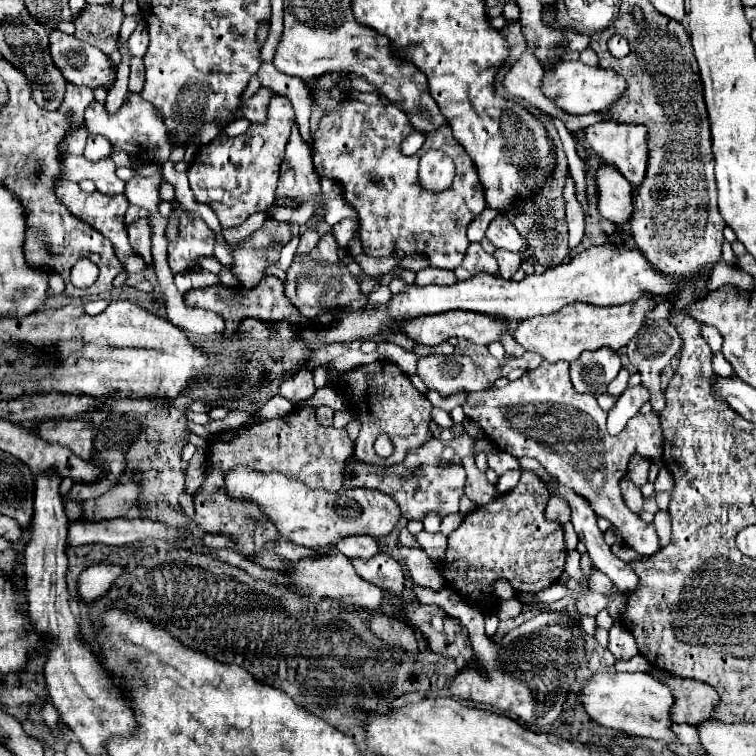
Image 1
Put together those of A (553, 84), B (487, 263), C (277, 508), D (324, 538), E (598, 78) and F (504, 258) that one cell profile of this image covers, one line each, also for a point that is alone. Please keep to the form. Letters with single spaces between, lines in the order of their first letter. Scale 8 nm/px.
A E
B
C D
F

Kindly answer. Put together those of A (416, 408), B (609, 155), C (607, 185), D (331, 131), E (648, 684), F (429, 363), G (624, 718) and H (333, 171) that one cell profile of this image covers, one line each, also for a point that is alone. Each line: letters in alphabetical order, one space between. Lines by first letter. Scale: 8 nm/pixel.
A
B
C
D H
E G
F

